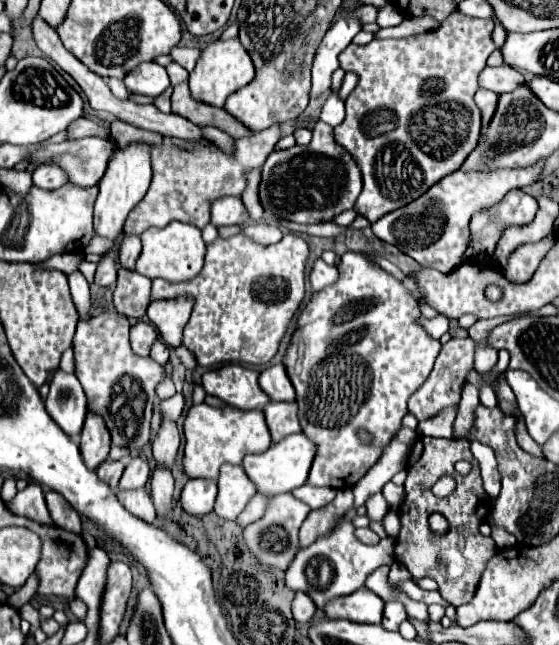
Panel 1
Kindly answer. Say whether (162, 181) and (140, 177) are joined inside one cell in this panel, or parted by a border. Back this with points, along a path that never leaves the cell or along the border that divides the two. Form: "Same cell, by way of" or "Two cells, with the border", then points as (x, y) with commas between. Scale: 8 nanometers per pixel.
Two cells, with the border (125, 232), (125, 225), (128, 217), (130, 217), (130, 213), (143, 200), (151, 185), (152, 162), (150, 145)

